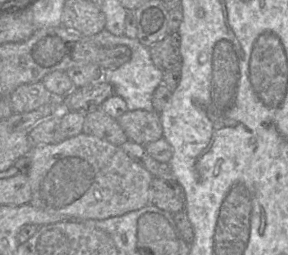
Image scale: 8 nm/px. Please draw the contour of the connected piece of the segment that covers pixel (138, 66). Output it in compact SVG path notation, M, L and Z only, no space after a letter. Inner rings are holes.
M103 29L96 35L91 36L92 41L98 46L115 47L118 45L128 46L131 50L131 58L116 69L104 69L105 81L110 83L115 94L122 97L127 103L127 109L153 111L152 97L156 88L162 84L163 71L153 62L150 48L141 44L137 38L129 38L125 35L116 36L107 29Z

